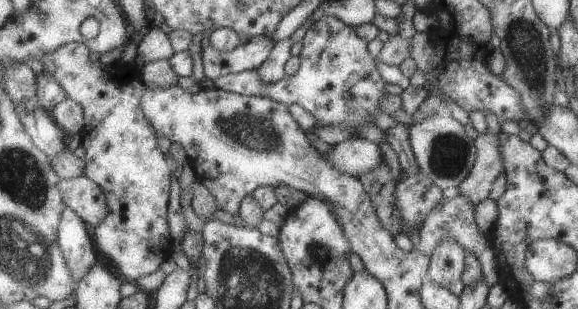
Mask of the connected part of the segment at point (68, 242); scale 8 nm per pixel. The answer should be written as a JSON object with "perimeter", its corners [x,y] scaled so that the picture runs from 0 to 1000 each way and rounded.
{"perimeter":[[[116,670],[107,702],[102,786],[135,909],[154,890],[175,835],[161,744],[135,683]]]}

